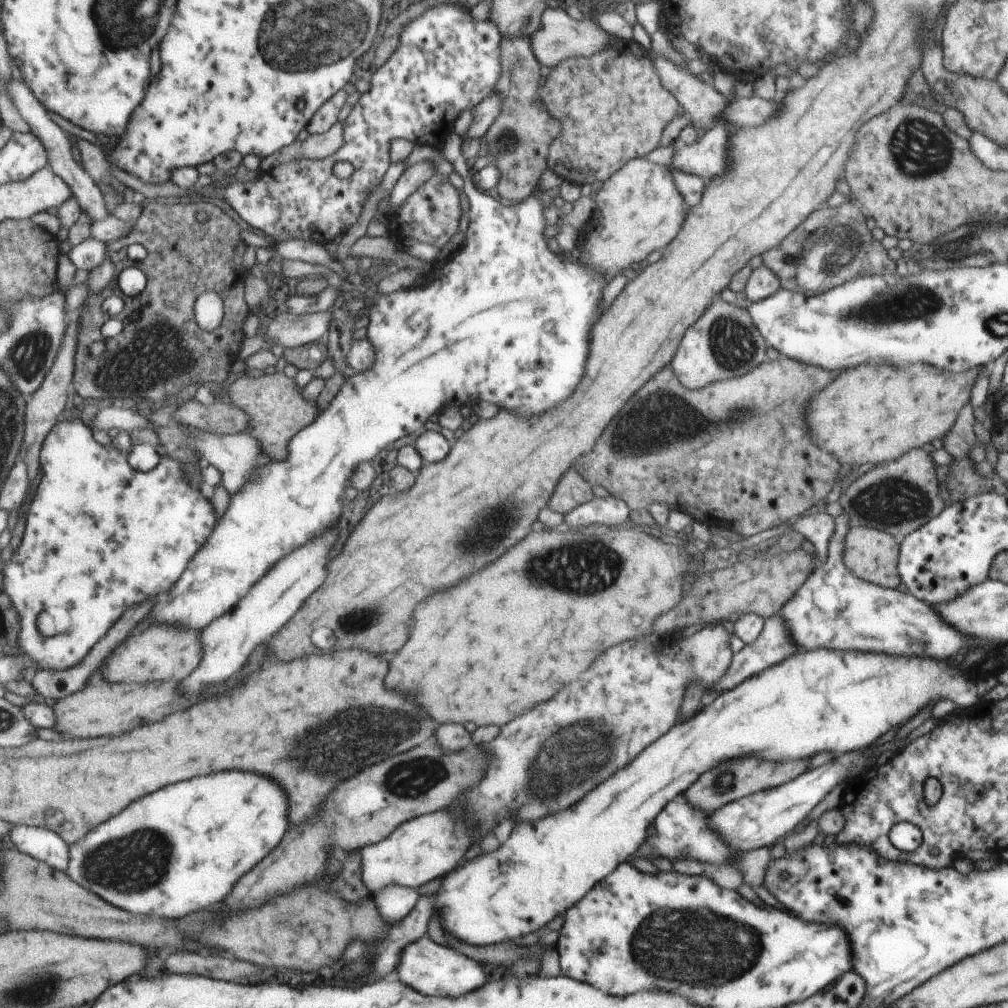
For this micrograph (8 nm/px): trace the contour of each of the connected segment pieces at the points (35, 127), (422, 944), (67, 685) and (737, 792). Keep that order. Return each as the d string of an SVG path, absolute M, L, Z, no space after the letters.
M9 80L9 96L13 98L13 102L15 102L15 106L19 108L19 112L21 112L23 118L29 122L32 133L35 134L35 136L43 142L45 148L47 148L50 166L53 168L55 174L61 176L61 178L71 186L79 206L81 206L81 210L83 210L83 214L91 216L91 224L95 224L97 220L107 220L107 218L110 217L110 213L105 195L101 188L99 188L99 185L91 178L87 169L81 166L81 164L77 162L77 158L73 156L73 150L71 150L73 146L71 146L71 140L69 140L67 133L51 118L51 114L47 112L45 106L41 104L41 101L24 82Z
M421 938L403 950L401 964L397 964L397 978L403 984L417 988L417 992L425 992L427 996L449 996L449 998L463 996L485 984L485 972L475 960L457 954L449 948L443 948L431 942L429 938Z
M155 600L149 602L149 604L141 604L141 608L125 612L125 620L121 620L121 624L117 624L117 628L113 628L113 632L109 632L109 636L105 636L105 640L101 640L101 644L97 644L97 648L93 648L93 652L89 652L89 656L79 666L69 668L69 670L37 670L28 681L38 694L41 694L44 698L54 698L57 702L82 691L89 684L89 680L97 674L101 662L105 664L105 660L111 656L111 652L131 636L131 632L143 622L143 618L149 614L149 610L153 606L155 606Z
M743 756L737 760L725 760L721 764L717 764L717 768L711 768L709 772L705 772L705 776L701 776L701 780L697 780L697 784L693 784L693 788L687 788L682 793L687 796L693 796L693 800L697 802L689 802L691 806L701 808L705 814L711 814L717 808L725 807L725 804L731 804L735 800L739 800L748 795L753 795L759 791L767 791L770 788L781 786L797 775L807 771L807 764L810 758L805 760L788 760L787 762L765 762L754 756Z

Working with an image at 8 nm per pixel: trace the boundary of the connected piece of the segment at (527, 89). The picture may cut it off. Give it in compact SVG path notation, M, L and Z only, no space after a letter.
M505 36L500 46L500 63L501 73L491 95L497 94L501 107L482 140L487 155L494 160L492 165L499 170L499 182L494 186L493 194L509 202L521 202L531 194L539 175L545 170L549 144L561 134L561 124L549 116L547 108L539 100L537 82L542 71L533 56L529 39Z

